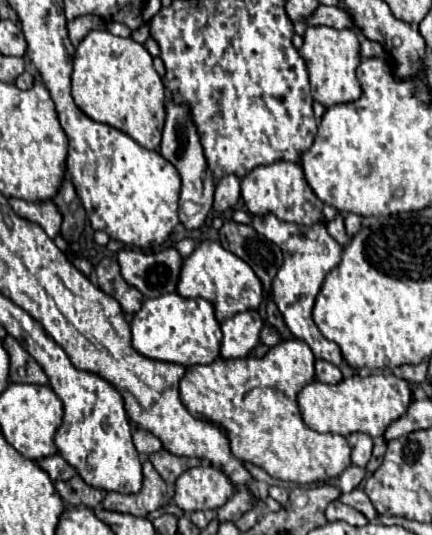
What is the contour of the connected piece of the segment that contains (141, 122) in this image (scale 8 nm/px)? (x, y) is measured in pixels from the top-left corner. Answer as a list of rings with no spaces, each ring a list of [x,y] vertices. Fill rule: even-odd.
[[[107,29],[89,31],[75,47],[71,95],[75,105],[93,121],[127,133],[145,149],[159,149],[165,121],[165,85],[153,67],[153,57],[137,41],[117,37]]]

